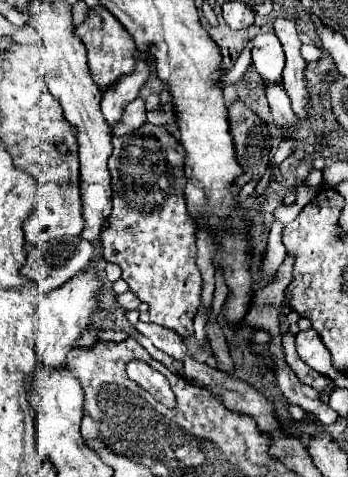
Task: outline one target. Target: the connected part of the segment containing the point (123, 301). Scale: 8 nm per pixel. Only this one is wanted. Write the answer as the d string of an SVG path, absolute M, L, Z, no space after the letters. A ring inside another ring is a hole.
M126 291L126 293L122 293L122 295L118 295L118 305L122 307L122 309L138 309L138 305L140 305L142 301L132 293L132 291Z

